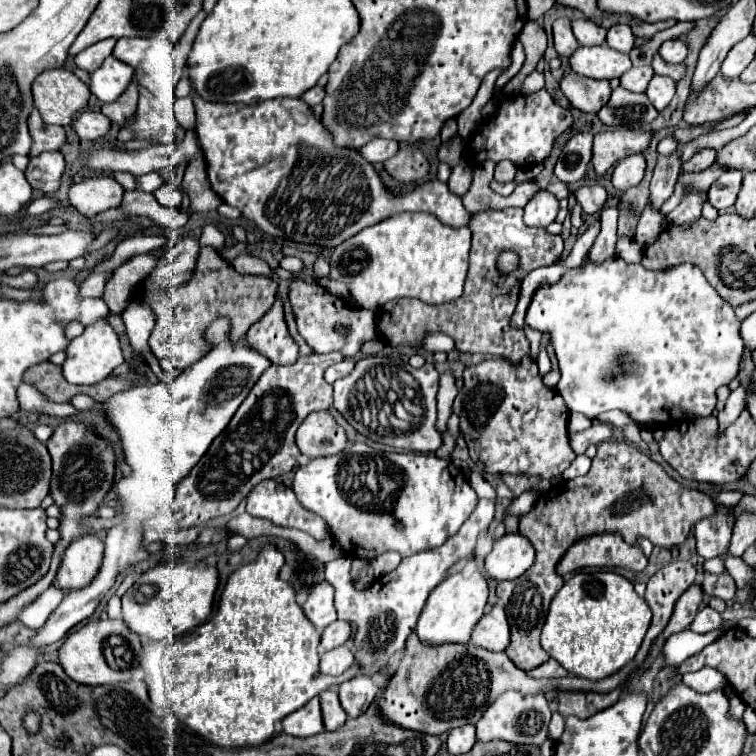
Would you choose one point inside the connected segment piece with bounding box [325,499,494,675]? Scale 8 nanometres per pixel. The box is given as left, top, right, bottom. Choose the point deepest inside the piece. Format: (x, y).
(385, 614)

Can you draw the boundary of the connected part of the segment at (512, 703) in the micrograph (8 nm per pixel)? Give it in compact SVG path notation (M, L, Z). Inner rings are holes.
M506 691L500 695L478 719L476 723L476 739L478 741L494 741L502 739L516 745L536 745L540 747L548 739L548 723L550 723L548 701L542 693L522 695L516 691Z

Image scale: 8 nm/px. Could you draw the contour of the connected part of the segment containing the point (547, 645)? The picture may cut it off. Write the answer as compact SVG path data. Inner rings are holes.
M608 571L576 573L550 603L540 635L542 649L568 673L598 681L610 677L634 659L650 619L650 607L636 595L634 585L626 577Z

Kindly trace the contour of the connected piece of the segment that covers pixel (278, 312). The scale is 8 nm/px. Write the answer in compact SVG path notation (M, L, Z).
M280 295L276 299L276 303L270 307L270 311L248 329L246 341L252 349L260 351L276 365L296 363L300 353L298 353L296 341L288 333Z

